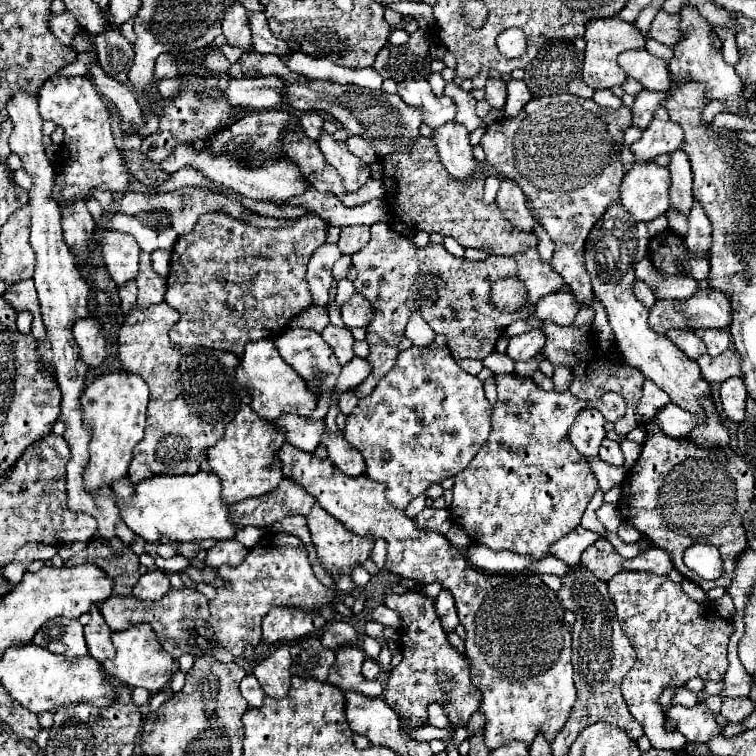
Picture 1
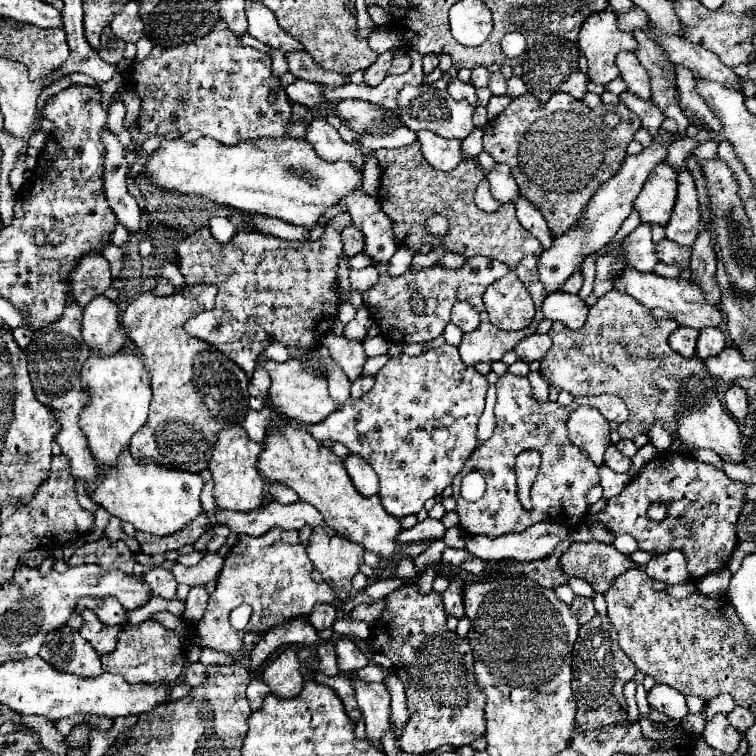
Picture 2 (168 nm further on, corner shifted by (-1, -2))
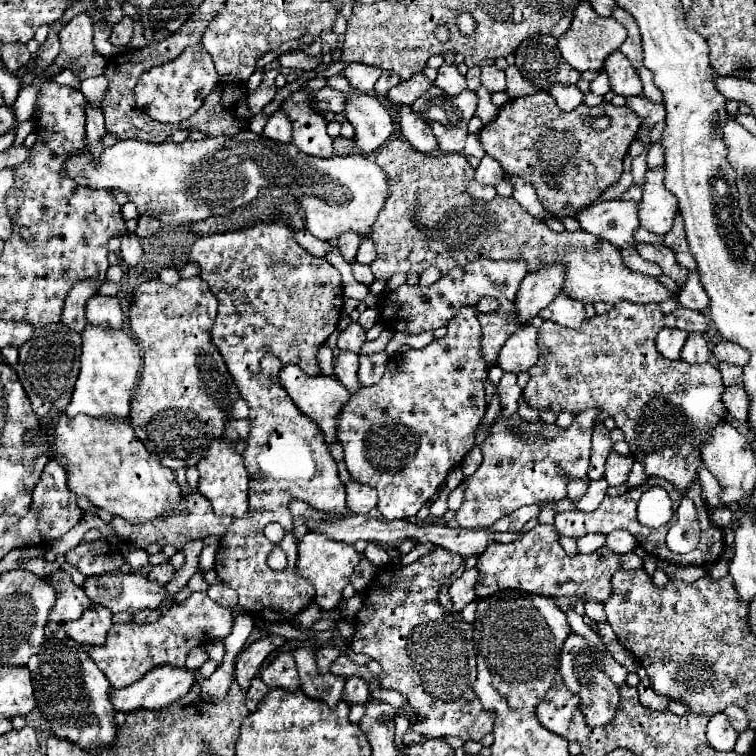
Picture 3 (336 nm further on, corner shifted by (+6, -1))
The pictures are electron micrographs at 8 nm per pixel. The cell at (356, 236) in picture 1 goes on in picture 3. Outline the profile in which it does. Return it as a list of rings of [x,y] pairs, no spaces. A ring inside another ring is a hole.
[[[347,232],[347,234],[343,234],[343,236],[339,238],[337,246],[339,246],[339,252],[341,252],[341,256],[343,256],[345,262],[349,262],[349,264],[355,262],[359,244],[361,244],[361,238],[359,238],[355,232]]]

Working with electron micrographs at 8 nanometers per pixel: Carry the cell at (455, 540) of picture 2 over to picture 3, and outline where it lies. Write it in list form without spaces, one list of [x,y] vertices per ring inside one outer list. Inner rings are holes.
[[[433,548],[431,552],[423,554],[417,562],[409,566],[385,564],[377,568],[373,580],[367,584],[363,592],[363,608],[353,618],[355,624],[355,634],[351,640],[353,650],[363,652],[373,660],[377,660],[383,668],[379,676],[381,686],[399,690],[409,700],[409,704],[423,716],[421,722],[411,724],[409,730],[403,734],[405,744],[417,744],[445,736],[459,736],[463,740],[481,740],[483,736],[493,732],[495,712],[485,710],[473,692],[473,682],[477,678],[473,624],[465,622],[455,610],[447,612],[437,598],[443,578],[451,576],[461,562],[463,558],[457,556],[455,552]]]

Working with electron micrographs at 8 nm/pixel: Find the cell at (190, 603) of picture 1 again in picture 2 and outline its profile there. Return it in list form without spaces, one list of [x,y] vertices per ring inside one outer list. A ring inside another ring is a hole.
[[[84,597],[82,601],[78,601],[78,611],[82,609],[92,609],[104,625],[122,625],[126,623],[128,617],[128,611],[114,597],[102,597],[102,599]]]

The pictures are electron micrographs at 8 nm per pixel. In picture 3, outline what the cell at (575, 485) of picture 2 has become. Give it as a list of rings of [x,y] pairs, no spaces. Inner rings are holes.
[[[597,408],[585,410],[575,416],[569,428],[541,422],[543,434],[539,438],[545,440],[533,440],[533,424],[521,420],[517,414],[505,420],[497,416],[491,428],[491,436],[481,446],[483,464],[473,476],[463,480],[465,498],[461,508],[457,510],[457,522],[463,528],[491,526],[495,520],[511,514],[521,506],[567,498],[567,482],[571,478],[587,480],[591,432],[597,414],[601,414]],[[511,428],[517,428],[521,434],[513,434]],[[561,470],[565,472],[565,476],[561,476]]]

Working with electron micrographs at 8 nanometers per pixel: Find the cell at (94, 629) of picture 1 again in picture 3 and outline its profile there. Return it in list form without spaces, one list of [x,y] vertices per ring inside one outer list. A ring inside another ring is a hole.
[[[91,604],[79,620],[65,622],[63,628],[69,634],[69,638],[83,646],[103,646],[105,636],[113,626],[112,615],[107,608]]]

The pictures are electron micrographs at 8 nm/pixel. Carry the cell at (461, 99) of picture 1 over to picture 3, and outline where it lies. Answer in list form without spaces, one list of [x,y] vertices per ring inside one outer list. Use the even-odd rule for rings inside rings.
[[[443,64],[443,66],[439,68],[435,86],[439,86],[441,90],[445,90],[445,92],[451,94],[451,96],[457,96],[461,90],[467,88],[465,76],[459,74],[459,70],[457,70],[455,64]]]

